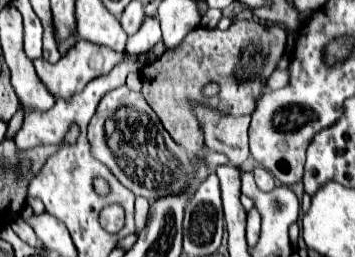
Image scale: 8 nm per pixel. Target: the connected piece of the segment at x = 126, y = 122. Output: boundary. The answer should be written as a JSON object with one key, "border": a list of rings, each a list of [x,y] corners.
{"border":[[[127,85],[103,95],[93,119],[87,125],[87,141],[91,145],[91,155],[103,161],[129,191],[145,197],[147,201],[169,195],[171,191],[181,191],[189,179],[193,179],[193,187],[189,191],[195,193],[197,183],[201,183],[201,179],[209,173],[209,169],[201,167],[201,163],[197,169],[193,167],[189,153],[181,151],[177,143],[173,143],[141,93],[131,91]]]}

